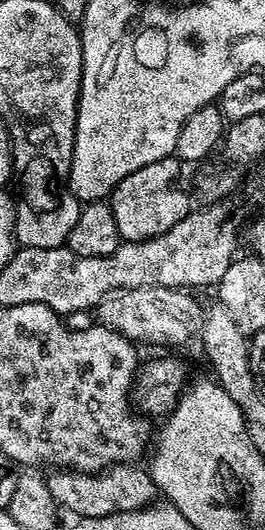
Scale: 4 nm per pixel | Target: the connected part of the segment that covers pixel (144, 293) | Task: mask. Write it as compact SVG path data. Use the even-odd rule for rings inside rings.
M161 285L110 291L110 295L96 304L94 317L110 331L141 346L184 345L199 334L202 320L202 305L190 294L188 289L171 289Z

